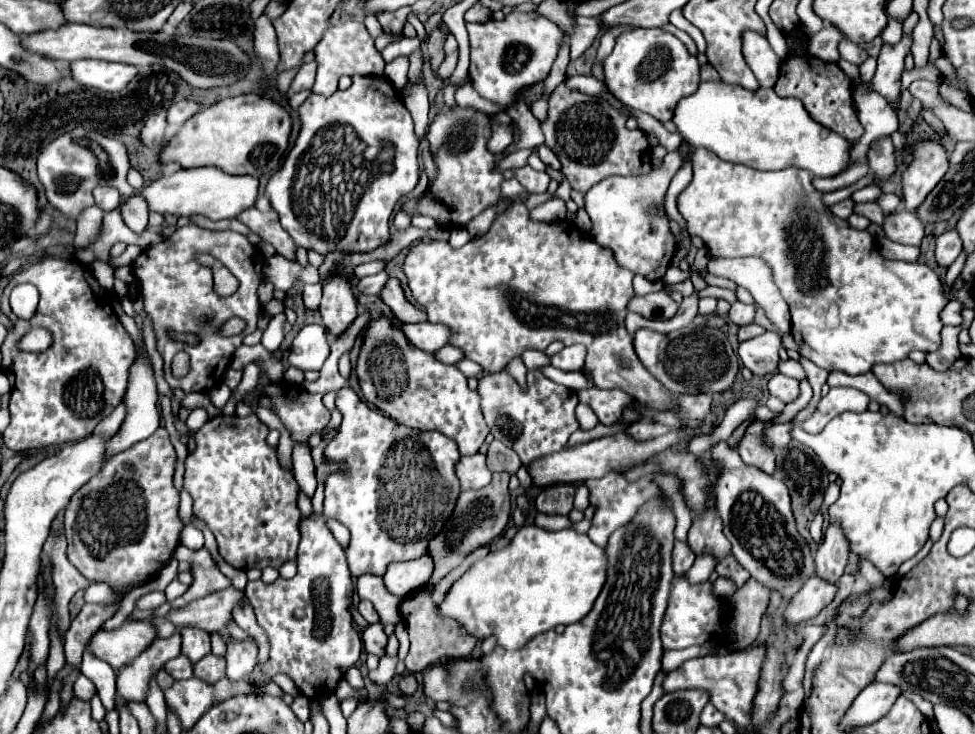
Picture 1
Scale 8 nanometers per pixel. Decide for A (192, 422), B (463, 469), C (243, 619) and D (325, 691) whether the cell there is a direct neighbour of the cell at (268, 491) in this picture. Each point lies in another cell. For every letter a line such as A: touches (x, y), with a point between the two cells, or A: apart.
A: touches (201, 426)
B: apart
C: apart
D: touches (300, 537)

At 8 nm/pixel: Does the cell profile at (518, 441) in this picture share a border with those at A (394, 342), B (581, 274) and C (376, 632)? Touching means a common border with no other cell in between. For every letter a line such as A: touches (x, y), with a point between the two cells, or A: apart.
A: touches (482, 411)
B: touches (493, 372)
C: apart

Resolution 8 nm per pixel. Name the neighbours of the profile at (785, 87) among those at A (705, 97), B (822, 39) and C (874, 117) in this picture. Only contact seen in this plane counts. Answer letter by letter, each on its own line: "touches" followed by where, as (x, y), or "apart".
A: touches (810, 115)
B: touches (820, 58)
C: touches (861, 126)

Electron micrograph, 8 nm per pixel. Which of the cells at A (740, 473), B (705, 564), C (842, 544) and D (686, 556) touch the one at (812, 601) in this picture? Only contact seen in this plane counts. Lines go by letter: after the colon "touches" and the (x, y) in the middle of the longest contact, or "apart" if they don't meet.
A: touches (798, 589)
B: apart
C: touches (825, 578)
D: apart

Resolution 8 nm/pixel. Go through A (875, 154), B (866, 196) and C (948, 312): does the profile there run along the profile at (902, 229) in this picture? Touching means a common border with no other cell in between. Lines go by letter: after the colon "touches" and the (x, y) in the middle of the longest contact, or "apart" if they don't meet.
A: apart
B: apart
C: apart

